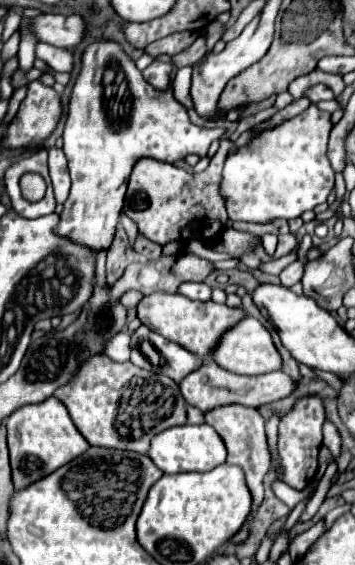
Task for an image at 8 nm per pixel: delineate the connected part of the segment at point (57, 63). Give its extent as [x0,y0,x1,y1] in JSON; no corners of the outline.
[35,42,73,72]

